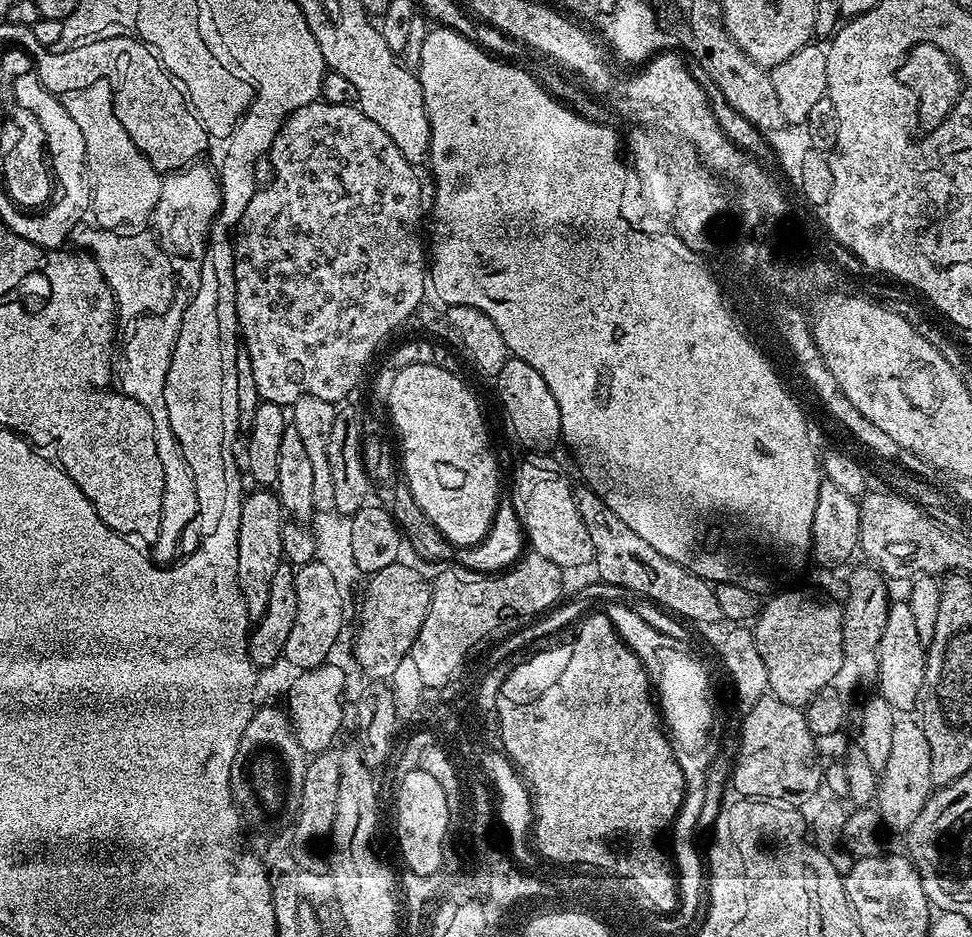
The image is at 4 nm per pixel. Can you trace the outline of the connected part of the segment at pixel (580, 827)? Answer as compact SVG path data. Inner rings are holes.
M596 612L580 628L580 633L569 644L561 648L548 648L545 652L533 651L527 658L521 659L524 668L519 667L516 676L504 684L504 692L500 695L500 720L502 722L502 738L508 740L508 753L516 756L516 771L524 777L528 791L532 793L534 805L534 844L538 852L548 852L544 860L556 856L560 860L592 860L592 863L603 863L605 867L616 868L622 873L621 881L633 884L635 890L657 913L675 913L680 903L680 891L676 885L676 869L669 857L660 849L660 835L667 833L680 811L680 803L684 801L684 778L682 768L678 766L676 749L668 739L662 727L662 716L654 703L654 692L648 689L650 677L645 661L635 656L631 648L627 648L624 639L618 635L610 618L603 612Z

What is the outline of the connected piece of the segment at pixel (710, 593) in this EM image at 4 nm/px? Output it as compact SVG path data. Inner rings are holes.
M577 487L575 494L578 514L582 514L582 522L590 534L590 542L594 546L592 558L603 583L624 588L628 594L652 601L685 621L693 620L696 624L711 626L722 620L716 589L709 581L678 566L678 562L670 562L666 554L658 554L650 542L638 538L638 534L634 534L634 530L630 530L630 526L626 526L626 522L622 522L622 518L618 518L610 506L606 506L606 502L593 488Z

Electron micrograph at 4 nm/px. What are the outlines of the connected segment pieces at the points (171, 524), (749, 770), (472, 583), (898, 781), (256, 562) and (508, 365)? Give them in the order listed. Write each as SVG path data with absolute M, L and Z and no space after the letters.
M137 344L127 345L127 349L122 353L122 359L118 364L118 388L125 396L134 398L140 405L150 414L150 423L152 424L152 437L158 446L158 462L162 462L162 479L164 480L164 493L160 501L162 502L162 510L158 514L160 521L160 529L158 530L158 538L156 543L151 545L151 559L157 565L168 566L177 559L176 547L180 544L180 539L184 536L184 531L188 527L193 527L194 521L199 517L198 510L198 490L194 486L194 474L190 470L190 466L186 462L186 458L182 454L182 450L178 446L178 438L174 438L174 430L170 430L170 414L166 410L166 374L170 370L169 359L172 357L172 348L170 344L164 347L161 344Z
M771 694L758 698L745 712L748 713L740 724L740 749L732 765L731 791L736 791L735 795L740 798L779 802L785 806L802 805L810 794L821 791L822 760L816 753L816 737L808 725L807 715Z
M531 550L525 551L511 568L499 574L485 574L459 566L451 567L442 569L436 580L431 581L430 610L426 610L426 622L418 630L418 638L410 653L417 665L418 675L428 690L439 688L445 677L459 664L467 648L472 647L479 639L486 638L500 629L517 632L557 607L562 600L561 569L554 562L550 562L550 558L542 558L542 554Z
M912 718L912 720L897 719L892 733L894 738L892 739L890 756L886 758L886 766L878 772L874 804L884 820L885 829L892 831L893 828L894 831L904 834L914 822L914 818L918 818L918 814L922 814L922 806L926 806L929 796L934 791L930 776L930 742L926 742L926 734L922 730L919 719L916 718Z
M259 490L245 495L242 518L238 522L238 586L246 602L249 621L261 620L266 602L270 602L270 581L284 560L282 526L285 523L286 513L275 491Z
M510 358L494 377L494 384L500 395L500 404L508 415L508 424L522 447L544 452L561 443L562 418L558 414L558 402L554 402L554 394L550 394L550 386L546 386L546 378L542 378L538 370L526 366L526 362Z

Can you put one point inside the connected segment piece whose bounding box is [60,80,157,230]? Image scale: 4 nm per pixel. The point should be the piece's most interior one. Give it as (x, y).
(123, 187)

